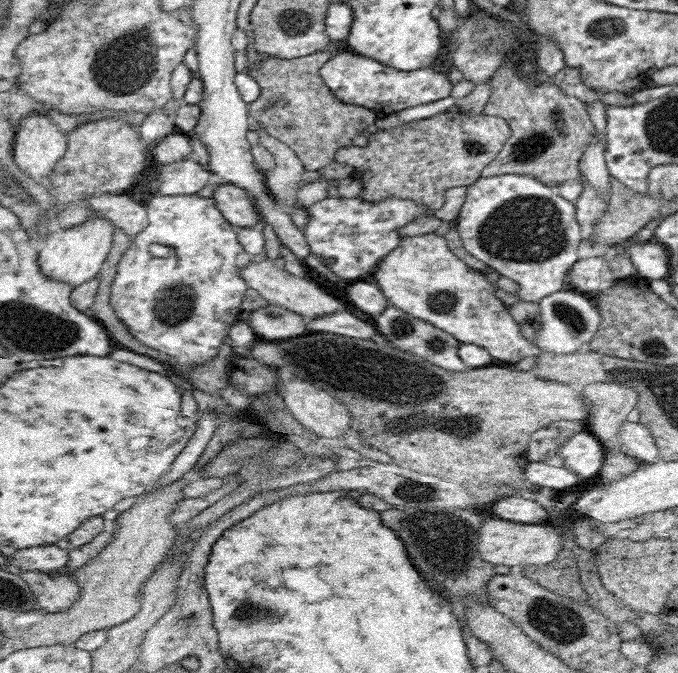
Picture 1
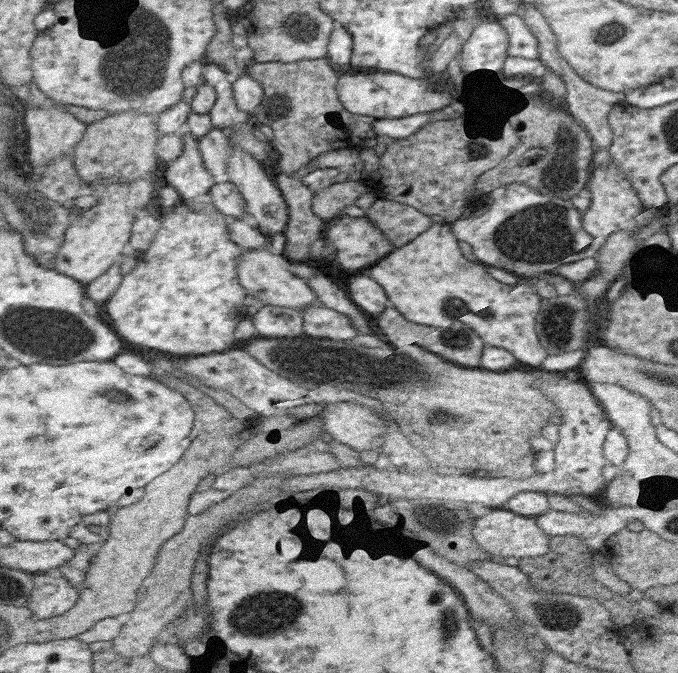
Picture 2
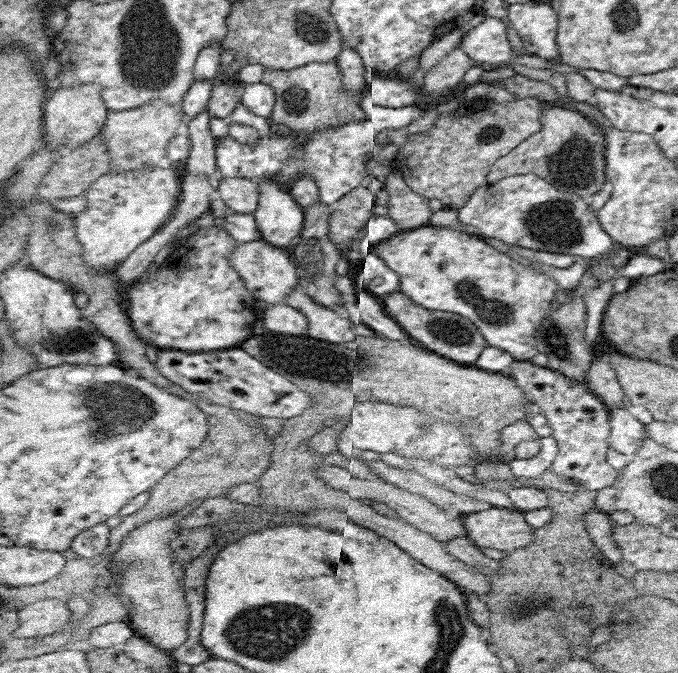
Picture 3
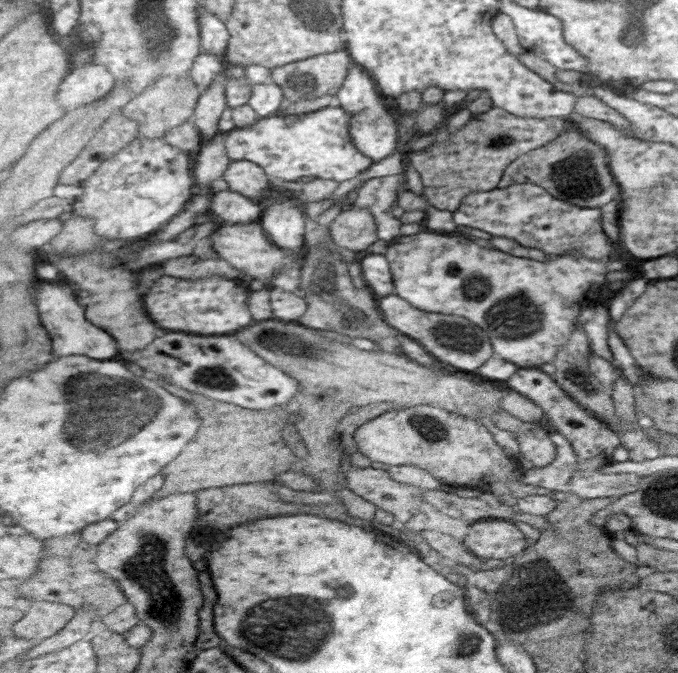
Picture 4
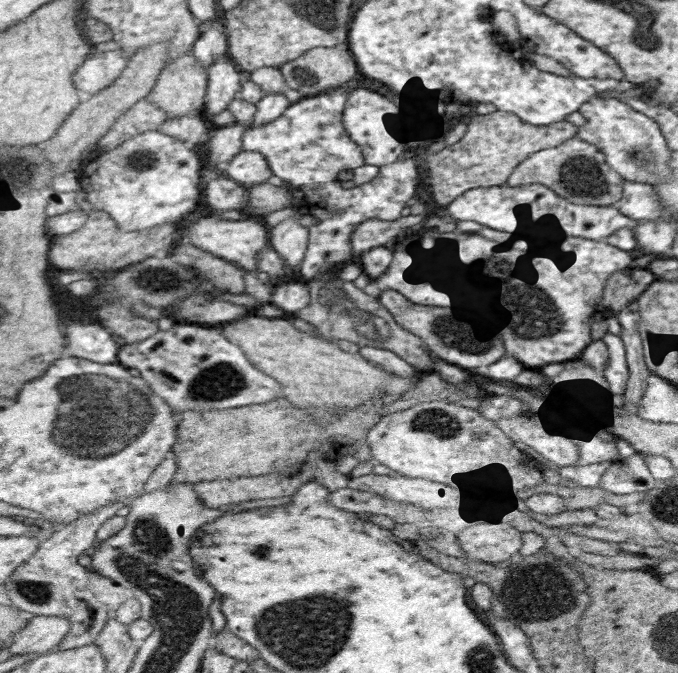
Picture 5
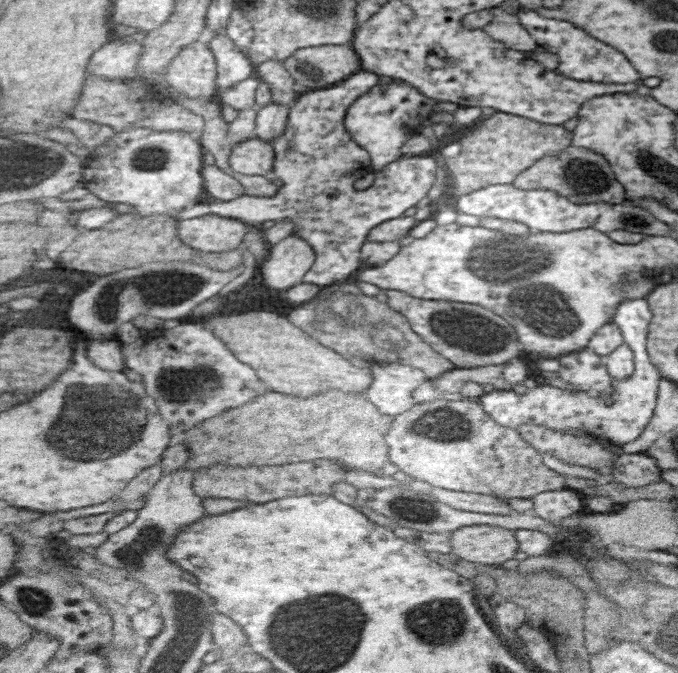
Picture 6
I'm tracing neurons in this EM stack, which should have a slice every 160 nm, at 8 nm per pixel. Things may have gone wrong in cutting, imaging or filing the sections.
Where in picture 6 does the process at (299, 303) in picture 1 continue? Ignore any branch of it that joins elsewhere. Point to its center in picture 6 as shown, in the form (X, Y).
(207, 234)

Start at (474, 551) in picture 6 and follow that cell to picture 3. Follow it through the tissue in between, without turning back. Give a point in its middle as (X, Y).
(498, 528)

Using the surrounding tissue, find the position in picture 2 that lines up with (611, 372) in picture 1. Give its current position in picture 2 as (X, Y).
(628, 370)

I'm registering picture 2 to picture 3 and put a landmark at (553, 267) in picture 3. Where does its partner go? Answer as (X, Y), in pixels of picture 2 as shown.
(560, 271)

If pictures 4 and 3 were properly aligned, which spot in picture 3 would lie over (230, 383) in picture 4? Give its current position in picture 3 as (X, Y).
(229, 391)

